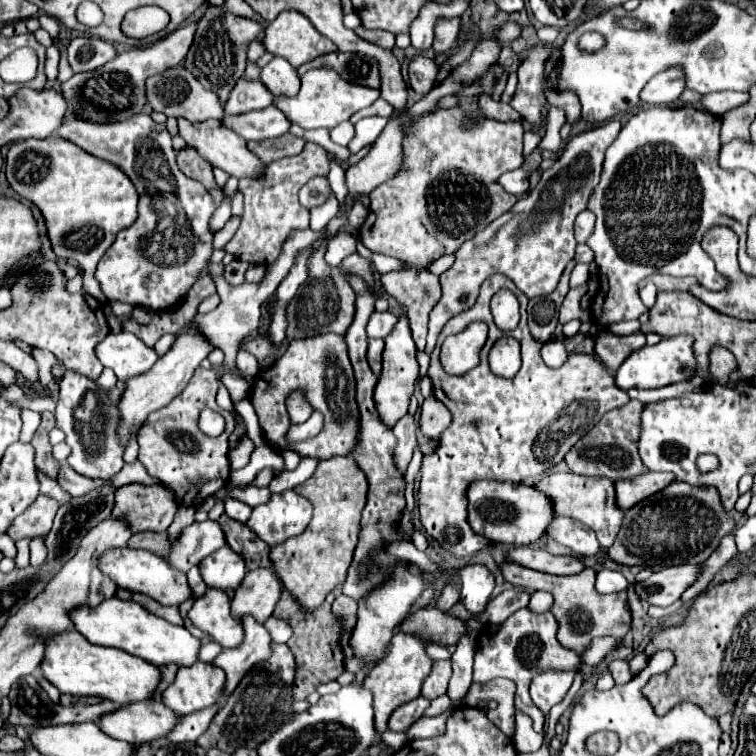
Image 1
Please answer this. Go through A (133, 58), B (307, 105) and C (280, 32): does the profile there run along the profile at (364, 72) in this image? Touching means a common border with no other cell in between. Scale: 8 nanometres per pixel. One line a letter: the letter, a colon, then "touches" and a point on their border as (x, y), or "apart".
A: apart
B: touches (341, 76)
C: touches (315, 58)

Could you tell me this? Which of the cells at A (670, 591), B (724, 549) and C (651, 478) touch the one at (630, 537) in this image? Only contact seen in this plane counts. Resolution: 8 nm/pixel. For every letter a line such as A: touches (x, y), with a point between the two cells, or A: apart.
A: touches (677, 564)
B: touches (716, 547)
C: touches (651, 496)

